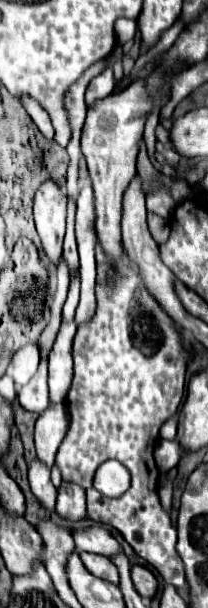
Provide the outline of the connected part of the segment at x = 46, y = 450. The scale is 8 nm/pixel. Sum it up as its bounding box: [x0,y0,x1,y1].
[34,403,69,467]

